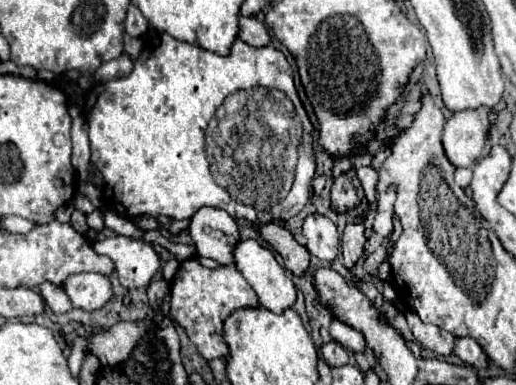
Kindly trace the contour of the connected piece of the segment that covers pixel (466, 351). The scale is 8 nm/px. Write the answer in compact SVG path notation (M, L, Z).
M462 337L462 339L456 339L456 349L454 353L468 365L472 365L474 369L486 369L488 367L488 357L486 353L482 351L482 347L470 339L470 337Z

